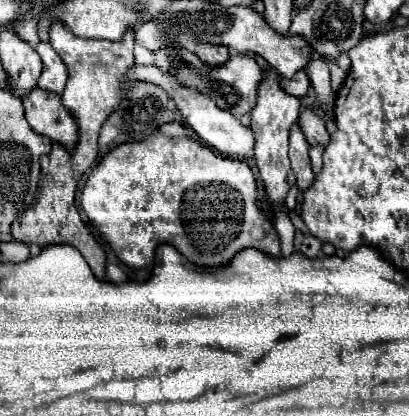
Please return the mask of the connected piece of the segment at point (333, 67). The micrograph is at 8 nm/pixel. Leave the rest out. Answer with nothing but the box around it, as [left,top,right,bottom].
[322,57,346,91]

